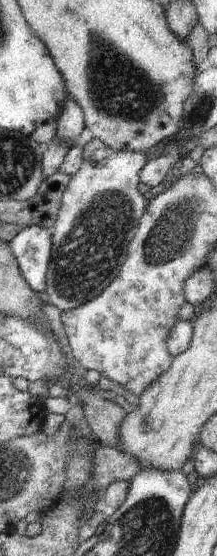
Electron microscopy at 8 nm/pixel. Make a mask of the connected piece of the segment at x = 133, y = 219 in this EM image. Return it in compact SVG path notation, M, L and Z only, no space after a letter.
M93 138L82 147L83 160L62 194L58 217L51 231L51 262L46 290L53 306L62 313L93 300L119 274L127 246L135 236L148 202L137 189L139 173L150 155L135 151L114 151Z

